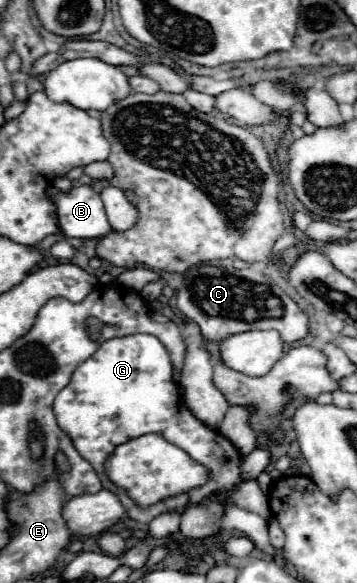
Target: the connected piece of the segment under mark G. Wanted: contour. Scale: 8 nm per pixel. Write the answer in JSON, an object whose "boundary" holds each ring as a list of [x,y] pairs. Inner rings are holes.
{"boundary":[[[129,335],[105,341],[85,363],[77,367],[69,385],[55,397],[53,411],[59,427],[69,435],[75,449],[85,457],[97,471],[101,483],[111,493],[117,493],[119,501],[125,505],[127,517],[137,523],[149,523],[165,511],[185,513],[189,507],[199,505],[215,495],[221,505],[237,505],[239,509],[261,515],[271,523],[273,515],[269,511],[267,495],[261,491],[257,479],[241,479],[241,453],[237,447],[223,437],[217,429],[207,427],[199,421],[183,401],[181,387],[173,381],[173,363],[169,351],[153,335]],[[157,433],[169,443],[175,443],[187,451],[195,461],[203,463],[211,471],[211,481],[203,487],[185,493],[183,497],[165,499],[147,509],[139,509],[123,489],[115,487],[103,473],[103,463],[113,449],[129,439]]]}

